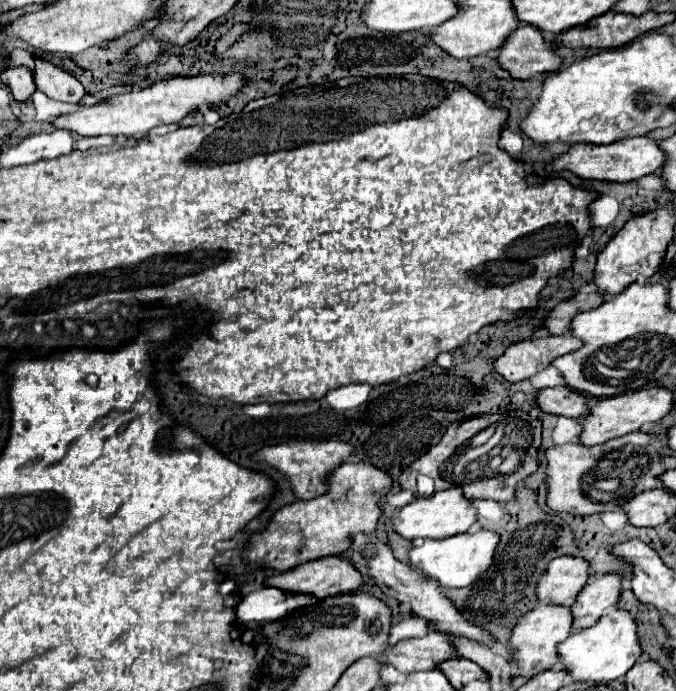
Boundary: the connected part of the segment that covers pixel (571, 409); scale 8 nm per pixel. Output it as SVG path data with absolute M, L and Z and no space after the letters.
M566 385L560 387L552 387L552 389L540 389L536 393L536 405L544 411L544 413L552 413L552 415L564 415L564 417L580 417L584 413L588 413L586 407L586 397L572 391Z

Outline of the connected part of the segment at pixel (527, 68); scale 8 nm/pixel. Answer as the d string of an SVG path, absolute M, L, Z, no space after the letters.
M518 25L500 47L498 65L514 79L528 79L538 73L556 71L562 63L554 55L554 45L542 39L542 33L532 25Z

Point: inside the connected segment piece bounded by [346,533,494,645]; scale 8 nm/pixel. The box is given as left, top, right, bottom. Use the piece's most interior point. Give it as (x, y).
(371, 557)

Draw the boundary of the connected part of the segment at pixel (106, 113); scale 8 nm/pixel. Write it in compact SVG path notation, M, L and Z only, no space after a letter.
M232 73L226 77L212 77L212 75L198 75L198 77L172 77L166 81L158 81L152 87L142 91L130 91L112 95L102 103L92 107L78 107L74 113L60 115L52 121L56 129L64 129L82 137L98 137L98 135L126 135L126 137L144 137L150 129L158 125L172 125L180 121L184 115L196 111L202 103L220 103L230 99L242 89L242 75Z

